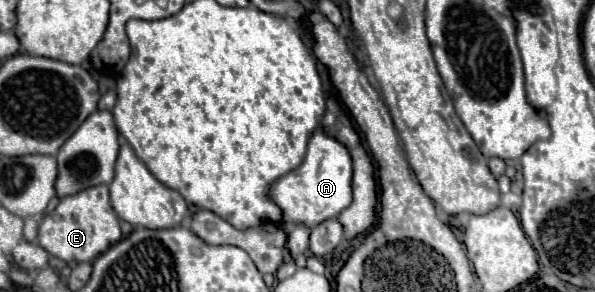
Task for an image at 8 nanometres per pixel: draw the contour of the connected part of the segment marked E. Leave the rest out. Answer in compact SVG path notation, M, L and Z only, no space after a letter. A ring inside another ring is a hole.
M107 184L87 188L85 192L77 192L77 196L67 196L65 200L61 200L57 208L41 220L37 236L37 244L41 248L65 260L67 264L93 262L101 252L105 252L117 240L121 240L121 226L109 202Z

